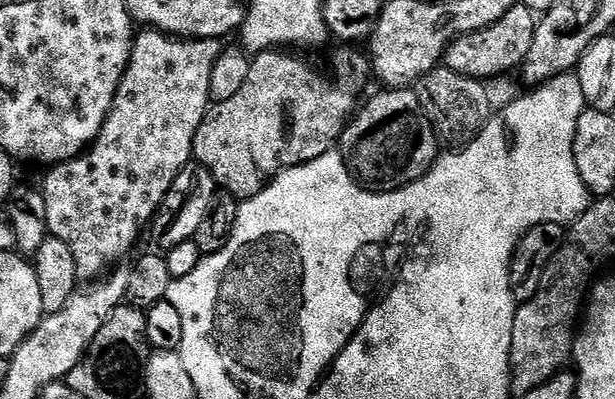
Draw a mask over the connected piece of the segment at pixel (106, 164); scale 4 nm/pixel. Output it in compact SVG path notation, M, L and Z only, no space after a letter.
M140 30L131 44L127 68L95 142L75 159L56 163L48 170L51 172L41 184L47 229L73 249L80 280L98 280L111 269L106 267L130 253L143 226L160 214L175 178L188 170L195 150L195 134L211 103L209 73L213 73L213 65L223 48L224 44L217 39L180 39L164 31Z

